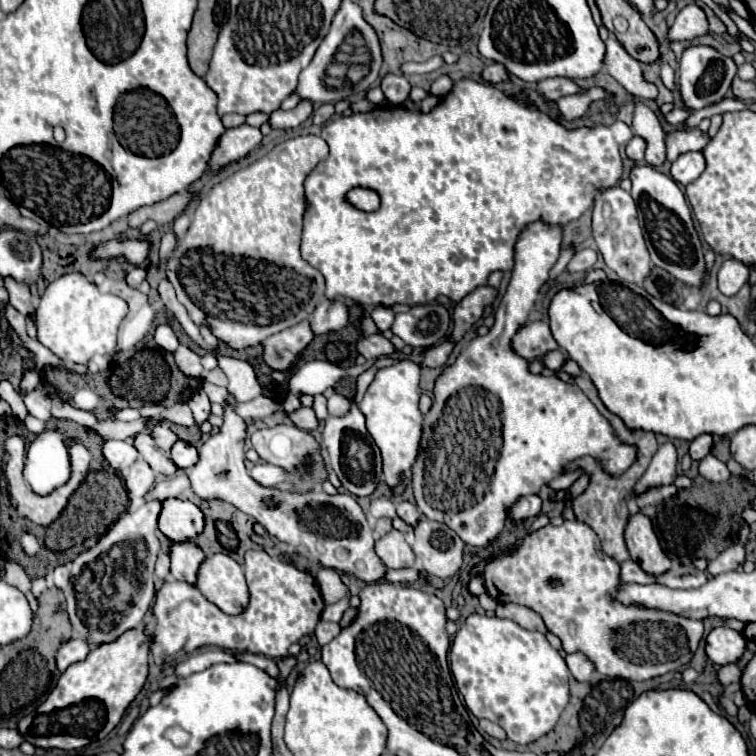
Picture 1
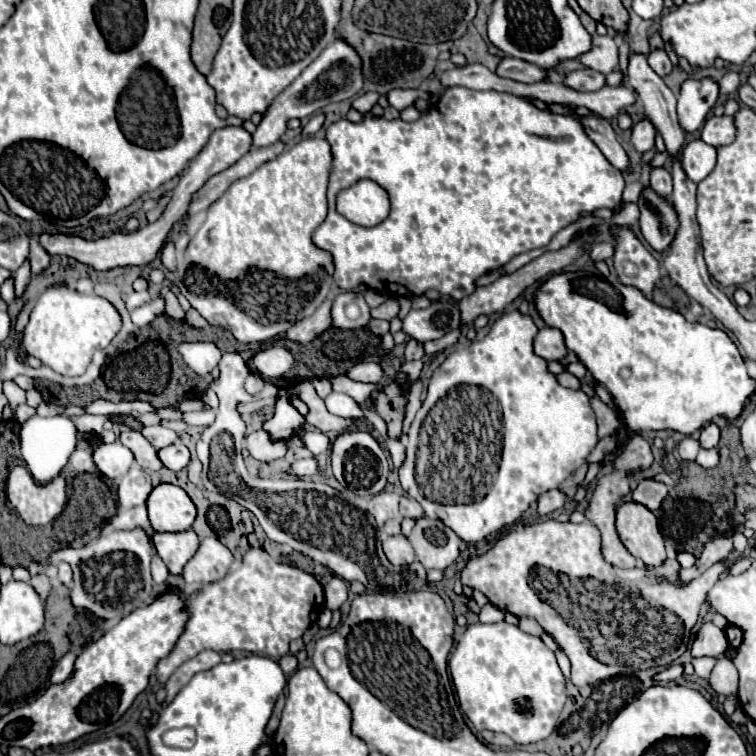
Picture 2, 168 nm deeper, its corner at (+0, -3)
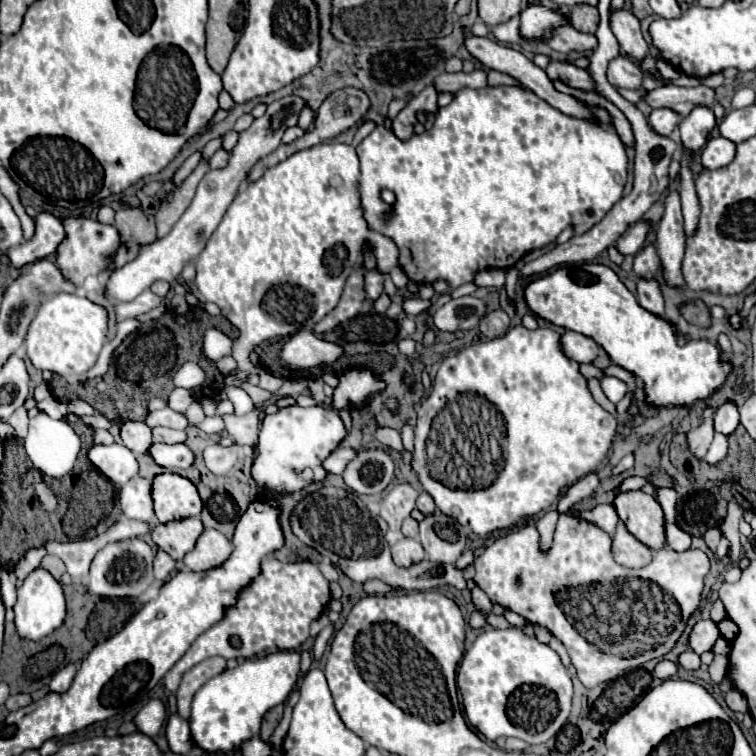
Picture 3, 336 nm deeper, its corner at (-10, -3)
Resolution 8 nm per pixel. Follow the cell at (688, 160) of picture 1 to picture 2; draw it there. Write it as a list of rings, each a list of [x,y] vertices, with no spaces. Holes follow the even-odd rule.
[[[692,140],[682,148],[680,164],[686,172],[686,176],[692,182],[704,180],[716,166],[716,148],[704,144],[702,140]]]

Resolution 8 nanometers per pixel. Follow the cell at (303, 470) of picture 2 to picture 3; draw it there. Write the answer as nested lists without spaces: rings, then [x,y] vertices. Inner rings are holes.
[[[338,448],[336,452],[332,452],[326,460],[324,460],[324,468],[330,472],[330,474],[342,474],[346,464],[358,454],[358,450],[354,448]]]

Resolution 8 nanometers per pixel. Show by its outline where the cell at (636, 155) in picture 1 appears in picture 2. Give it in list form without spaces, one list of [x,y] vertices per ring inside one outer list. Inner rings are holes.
[[[642,120],[632,128],[632,146],[636,148],[638,154],[644,154],[650,148],[654,148],[654,136],[656,136],[656,128],[652,126],[652,122]]]

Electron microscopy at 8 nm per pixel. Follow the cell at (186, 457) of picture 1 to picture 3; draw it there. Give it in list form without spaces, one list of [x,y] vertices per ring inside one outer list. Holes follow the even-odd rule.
[[[152,444],[150,452],[152,460],[166,468],[166,470],[174,470],[174,468],[188,468],[194,462],[194,454],[190,452],[190,448],[186,444]]]

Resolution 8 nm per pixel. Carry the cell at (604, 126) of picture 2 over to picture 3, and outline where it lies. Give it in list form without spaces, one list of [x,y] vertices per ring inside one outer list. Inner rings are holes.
[[[466,34],[464,46],[466,46],[466,50],[468,50],[476,60],[480,60],[480,62],[484,64],[484,68],[488,68],[488,70],[494,68],[494,70],[498,70],[498,72],[510,74],[510,76],[516,78],[522,86],[526,86],[526,88],[530,88],[532,92],[536,92],[542,100],[546,100],[548,104],[552,104],[552,106],[558,108],[560,112],[564,112],[564,114],[568,114],[568,116],[576,116],[576,118],[590,118],[590,110],[588,110],[580,100],[576,100],[574,96],[568,96],[568,94],[562,94],[562,92],[554,90],[554,86],[552,86],[550,78],[546,76],[546,72],[544,72],[542,68],[538,68],[532,60],[528,60],[522,52],[518,52],[518,50],[514,50],[514,48],[508,48],[508,46],[500,46],[498,42],[490,40],[490,38],[474,36],[474,34]]]

